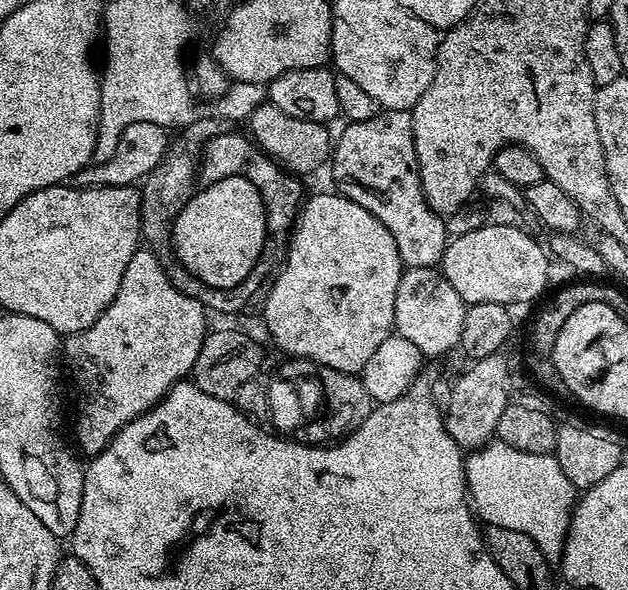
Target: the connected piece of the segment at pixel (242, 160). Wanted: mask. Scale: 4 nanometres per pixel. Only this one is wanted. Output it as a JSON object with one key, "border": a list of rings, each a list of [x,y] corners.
{"border":[[[226,129],[221,135],[208,140],[206,148],[202,151],[202,161],[198,164],[196,176],[197,182],[200,181],[199,184],[202,187],[207,187],[228,177],[244,177],[248,181],[252,181],[252,185],[256,185],[256,189],[260,193],[260,201],[264,205],[266,240],[256,265],[252,265],[252,273],[248,273],[248,277],[244,277],[244,281],[240,281],[235,287],[213,288],[211,295],[214,296],[211,297],[209,306],[211,308],[213,308],[212,306],[219,307],[222,311],[231,307],[233,299],[243,299],[246,303],[252,302],[257,297],[258,290],[262,286],[265,288],[271,276],[285,264],[286,254],[290,251],[290,240],[294,237],[294,229],[304,206],[303,180],[293,171],[286,170],[282,164],[271,159],[253,138],[243,135],[237,135],[236,132]]]}

